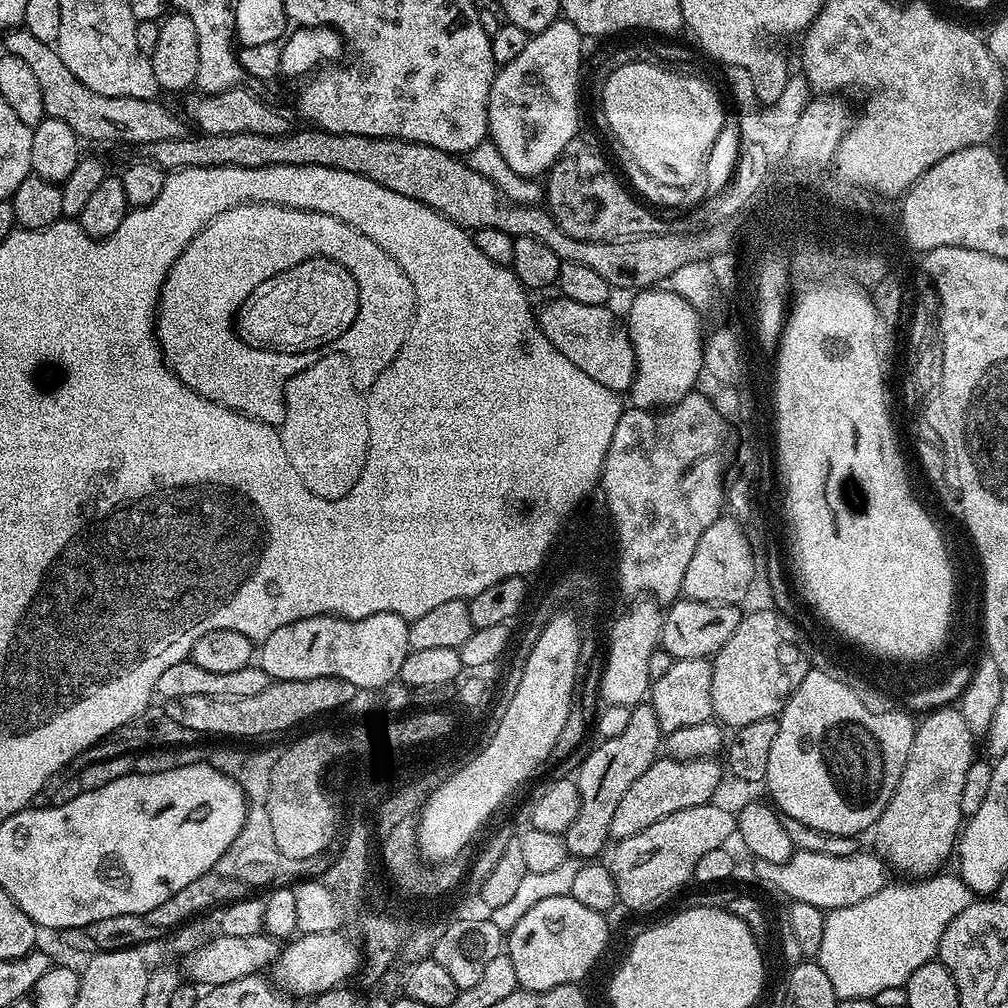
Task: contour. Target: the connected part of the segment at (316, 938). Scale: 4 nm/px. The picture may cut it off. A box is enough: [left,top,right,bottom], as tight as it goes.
[270,931,362,998]

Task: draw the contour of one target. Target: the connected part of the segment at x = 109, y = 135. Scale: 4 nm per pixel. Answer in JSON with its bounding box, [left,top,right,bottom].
[3,30,186,146]

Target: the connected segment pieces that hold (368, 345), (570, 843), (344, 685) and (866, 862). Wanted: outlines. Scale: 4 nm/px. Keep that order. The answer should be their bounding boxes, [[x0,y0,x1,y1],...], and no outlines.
[[156,202,416,426],[562,703,662,861],[162,678,357,736],[755,850,889,910]]

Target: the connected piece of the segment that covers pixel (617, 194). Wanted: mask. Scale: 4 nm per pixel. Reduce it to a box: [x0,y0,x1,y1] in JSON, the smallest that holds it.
[546,138,670,240]

